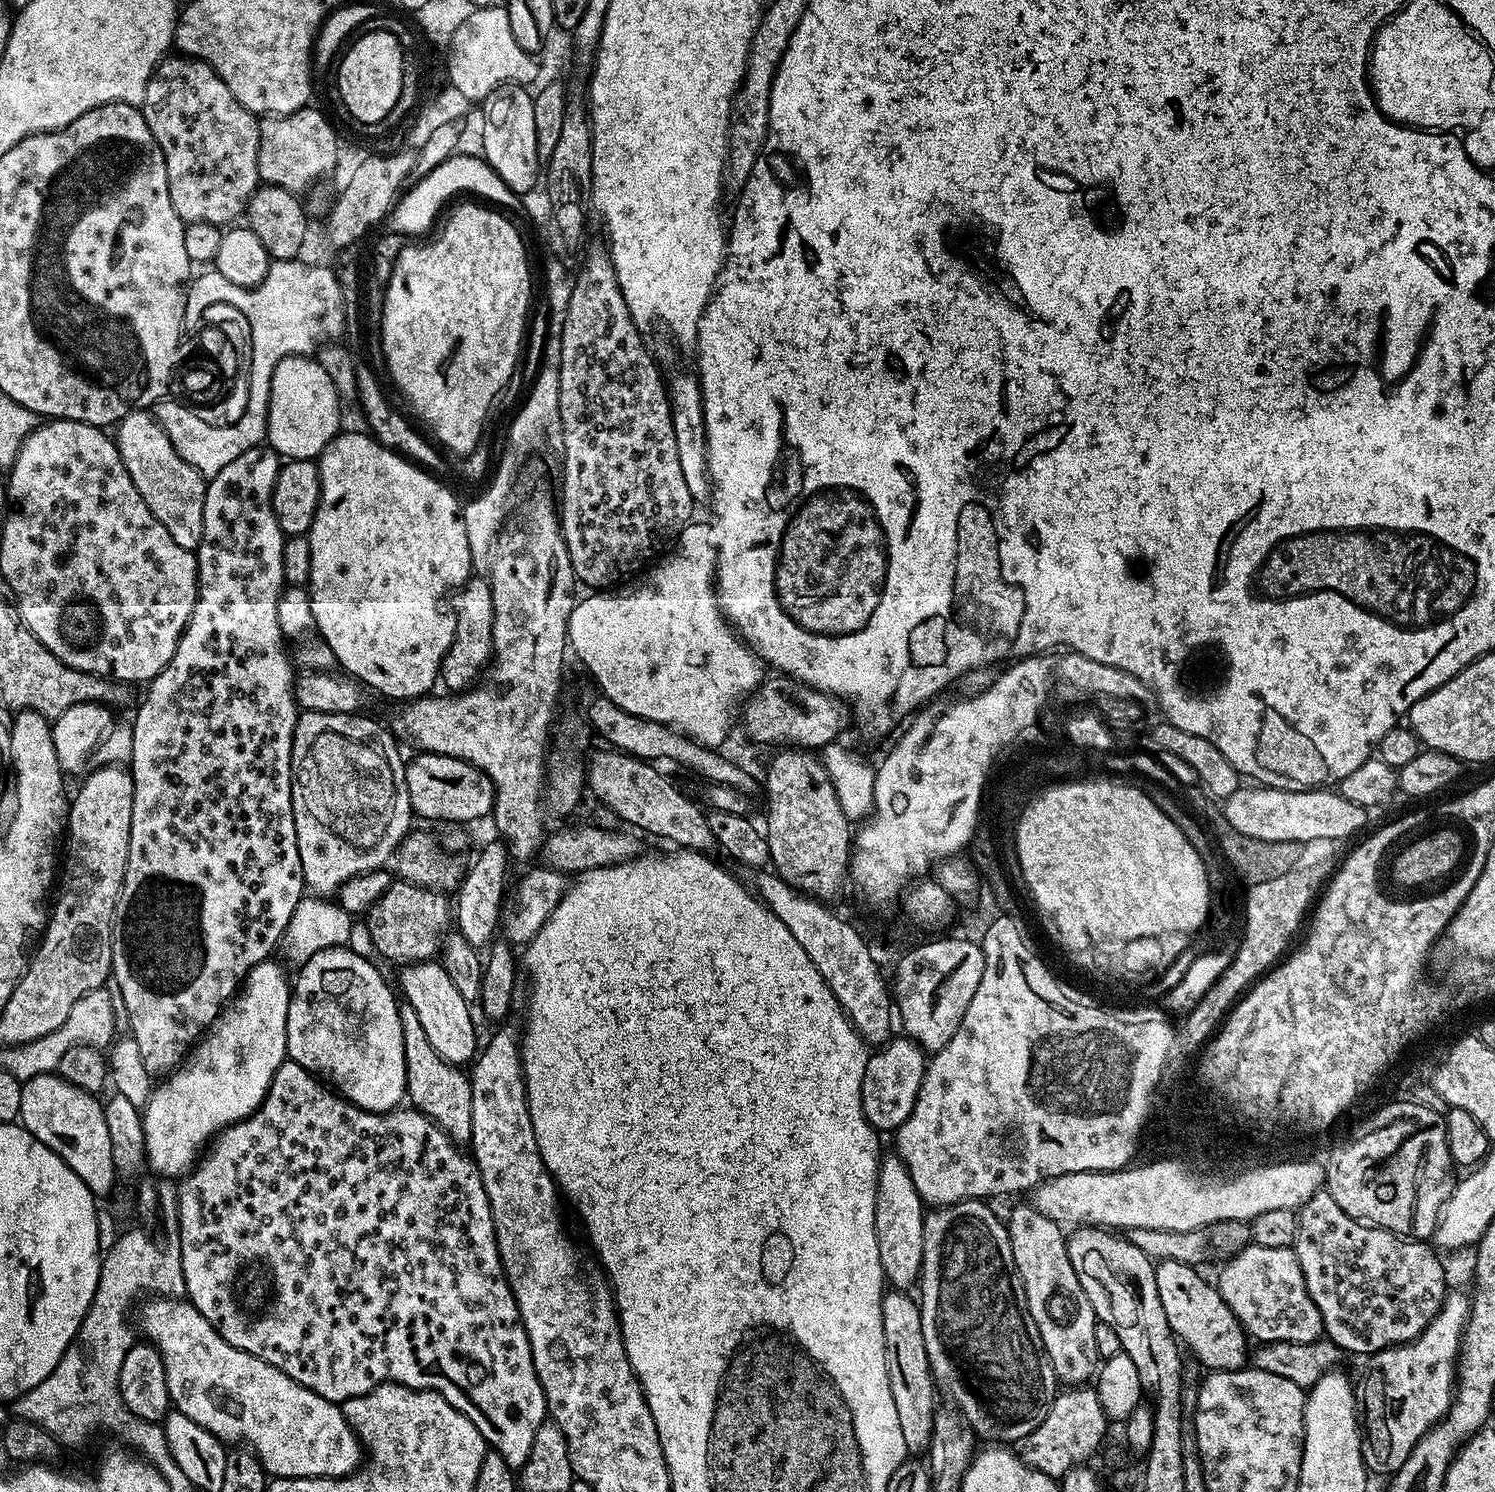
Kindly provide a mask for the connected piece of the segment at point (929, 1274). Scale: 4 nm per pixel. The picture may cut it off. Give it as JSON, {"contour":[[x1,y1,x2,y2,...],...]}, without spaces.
{"contour":[[983,1199,963,1200,957,1204,936,1206,924,1218,924,1261,920,1267,918,1289,918,1303,922,1314,922,1338,926,1338,926,1354,930,1358,930,1370,937,1385,948,1391,948,1396,955,1409,963,1416,964,1423,972,1428,975,1435,984,1442,999,1442,1008,1446,1023,1440,1032,1433,1046,1418,1050,1406,1058,1395,1058,1381,1054,1374,1054,1366,1050,1366,1050,1358,1042,1346,1042,1334,1038,1334,1038,1326,1034,1326,1034,1318,1030,1314,1030,1306,1026,1302,1024,1287,1020,1281,1020,1274,1014,1266,1014,1250,1010,1250,1010,1238,1005,1221,1000,1220,987,1208]]}

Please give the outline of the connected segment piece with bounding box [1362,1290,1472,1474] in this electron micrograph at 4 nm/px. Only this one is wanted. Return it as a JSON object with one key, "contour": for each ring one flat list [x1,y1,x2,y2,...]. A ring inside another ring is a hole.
{"contour":[[1449,1291,1438,1314,1417,1340,1384,1348,1371,1357,1372,1365,1364,1380,1364,1412,1362,1411,1362,1460,1367,1464,1369,1473,1397,1472,1402,1462,1410,1458,1417,1442,1447,1415,1458,1383,1458,1361,1464,1342,1464,1327,1468,1325,1471,1313,1469,1293]]}

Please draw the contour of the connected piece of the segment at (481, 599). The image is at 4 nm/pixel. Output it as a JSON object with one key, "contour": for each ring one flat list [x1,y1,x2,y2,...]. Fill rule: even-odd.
{"contour":[[479,574,473,575,459,592,455,593,456,630,454,642,444,656,440,667,439,683,445,684,452,694,467,692,485,675,492,659,492,635,494,634,494,598,492,585]]}

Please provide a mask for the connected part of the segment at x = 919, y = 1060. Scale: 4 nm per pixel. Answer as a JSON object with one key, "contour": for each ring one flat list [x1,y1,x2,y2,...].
{"contour":[[893,1038,869,1055,866,1074,862,1078,862,1110,877,1133,891,1133,901,1128,906,1118,910,1118,918,1090,922,1086,925,1067,924,1049,907,1038]]}

